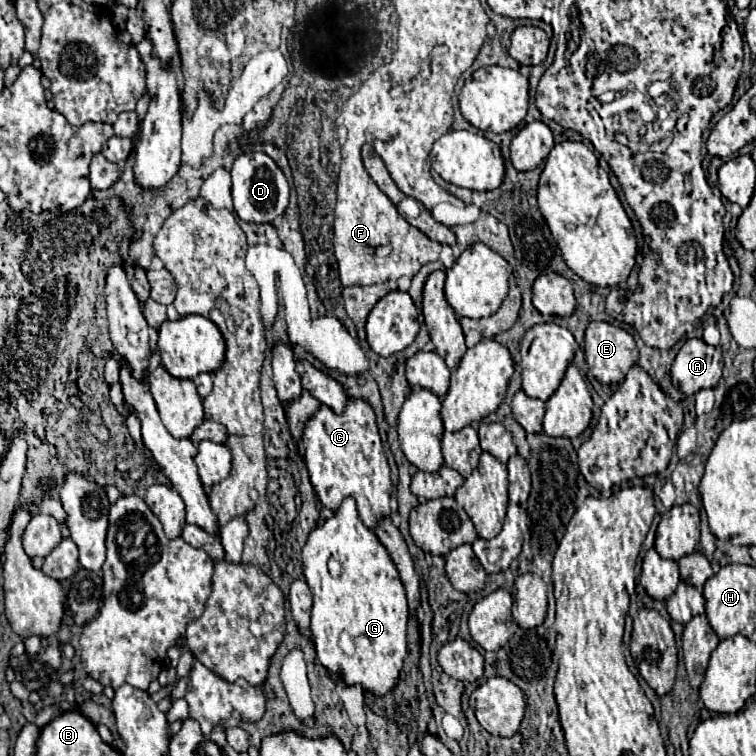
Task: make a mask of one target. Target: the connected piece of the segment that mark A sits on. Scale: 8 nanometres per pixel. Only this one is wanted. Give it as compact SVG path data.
M687 339L671 367L671 381L681 393L695 395L701 389L715 387L721 371L723 359L719 347L711 347L701 339Z

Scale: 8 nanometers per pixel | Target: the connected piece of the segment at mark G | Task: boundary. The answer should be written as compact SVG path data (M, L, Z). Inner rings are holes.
M347 497L333 517L317 525L301 551L303 575L313 593L311 631L317 661L343 679L345 685L363 685L375 695L391 691L399 679L403 657L407 655L407 597L399 571L389 551L369 529L357 511L355 499ZM331 563L337 567L331 569ZM347 631L355 653L347 655L339 647L339 635Z

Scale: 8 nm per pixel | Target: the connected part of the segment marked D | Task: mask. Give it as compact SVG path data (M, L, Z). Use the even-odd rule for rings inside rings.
M263 151L255 153L241 153L233 167L233 205L235 213L247 223L273 223L275 217L283 215L289 203L289 183L277 163Z

